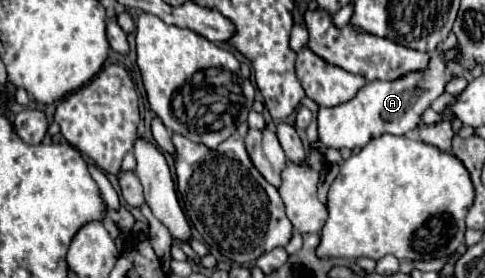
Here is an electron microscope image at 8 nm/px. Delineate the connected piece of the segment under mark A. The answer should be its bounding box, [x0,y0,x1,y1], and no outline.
[318,47,458,149]

